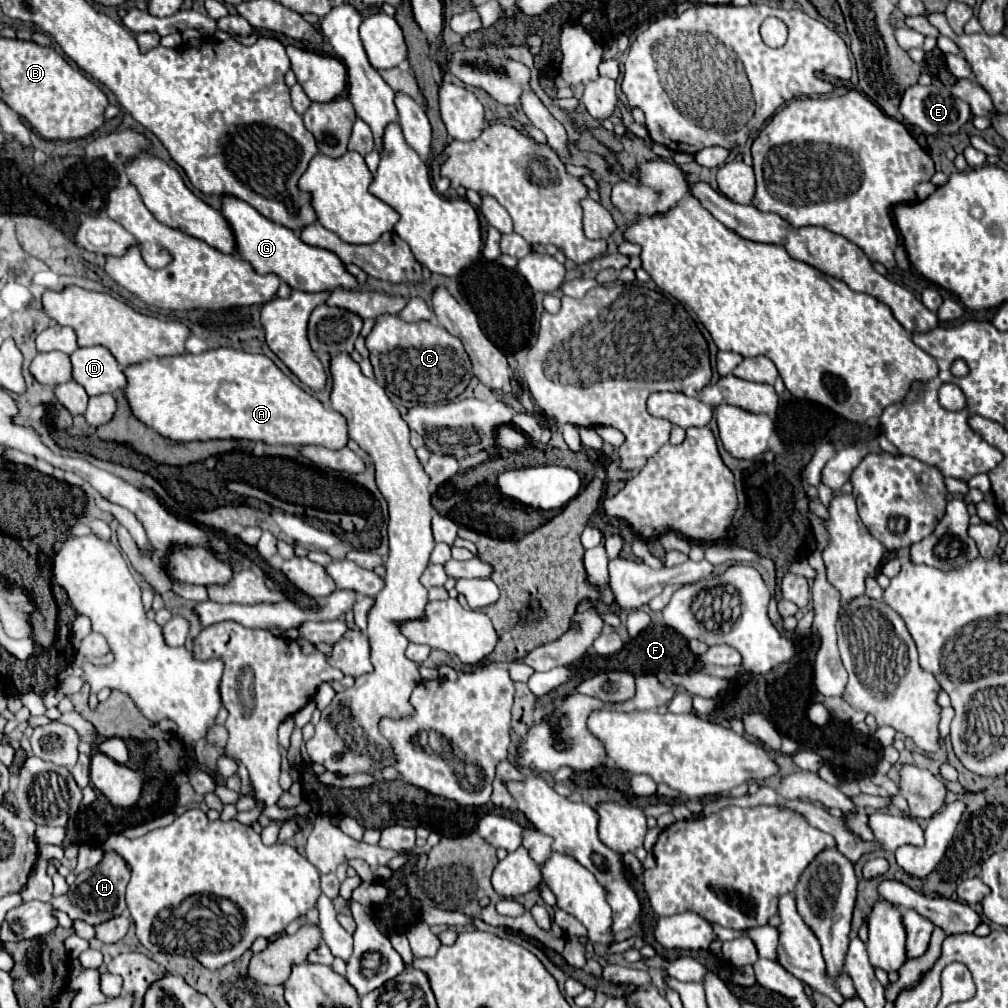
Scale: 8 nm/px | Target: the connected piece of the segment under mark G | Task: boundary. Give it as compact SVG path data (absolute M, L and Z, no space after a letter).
M223 197L223 217L229 221L235 233L239 257L249 261L257 273L275 273L281 281L297 291L333 291L337 287L347 287L349 291L363 289L363 285L359 285L359 281L343 267L341 259L333 251L303 243L297 233L269 221L249 203L235 197Z

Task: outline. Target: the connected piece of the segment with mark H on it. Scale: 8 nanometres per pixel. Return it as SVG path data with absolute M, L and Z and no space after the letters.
M103 851L101 863L93 869L79 873L69 887L69 893L53 897L53 907L65 911L71 919L81 919L89 925L99 925L111 917L117 917L125 911L125 885L129 883L127 861L115 851Z

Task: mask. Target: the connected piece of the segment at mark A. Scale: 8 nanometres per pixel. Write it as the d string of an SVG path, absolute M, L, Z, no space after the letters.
M219 347L199 355L147 359L125 367L123 373L127 375L123 393L131 413L171 441L235 439L341 449L349 439L345 417L297 387L265 355Z

